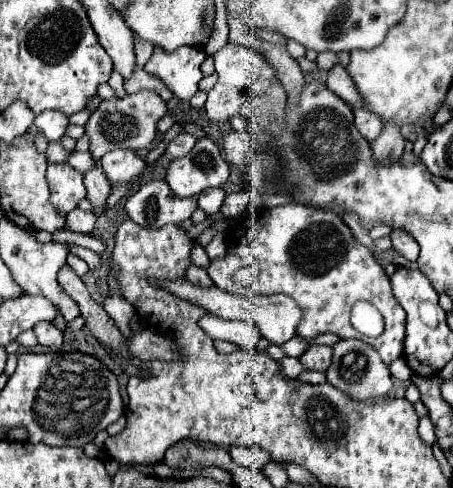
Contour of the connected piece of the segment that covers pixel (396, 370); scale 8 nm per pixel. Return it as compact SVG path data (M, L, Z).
M397 359L391 363L391 373L395 379L401 379L401 381L409 381L409 377L413 375L413 371L409 369L409 365L405 363L405 359Z

